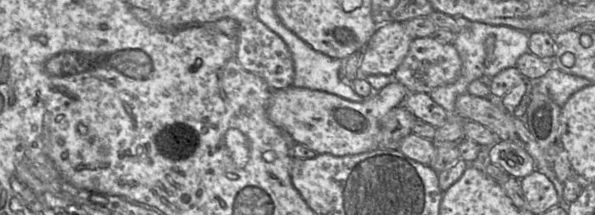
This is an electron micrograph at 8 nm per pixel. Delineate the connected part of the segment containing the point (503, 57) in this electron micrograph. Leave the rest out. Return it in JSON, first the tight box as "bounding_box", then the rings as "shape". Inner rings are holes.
{"bounding_box":[429,17,529,114],"shape":[[[464,17],[454,18],[460,28],[459,32],[455,35],[453,45],[455,46],[462,62],[461,74],[454,83],[436,87],[429,93],[432,100],[443,107],[448,114],[456,114],[456,98],[460,94],[467,92],[468,85],[473,80],[479,79],[482,76],[494,77],[506,68],[516,67],[518,58],[528,52],[529,47],[529,33],[509,26],[489,25],[486,23],[470,21]],[[489,35],[495,37],[493,47],[487,47],[486,45],[486,38]]]}

